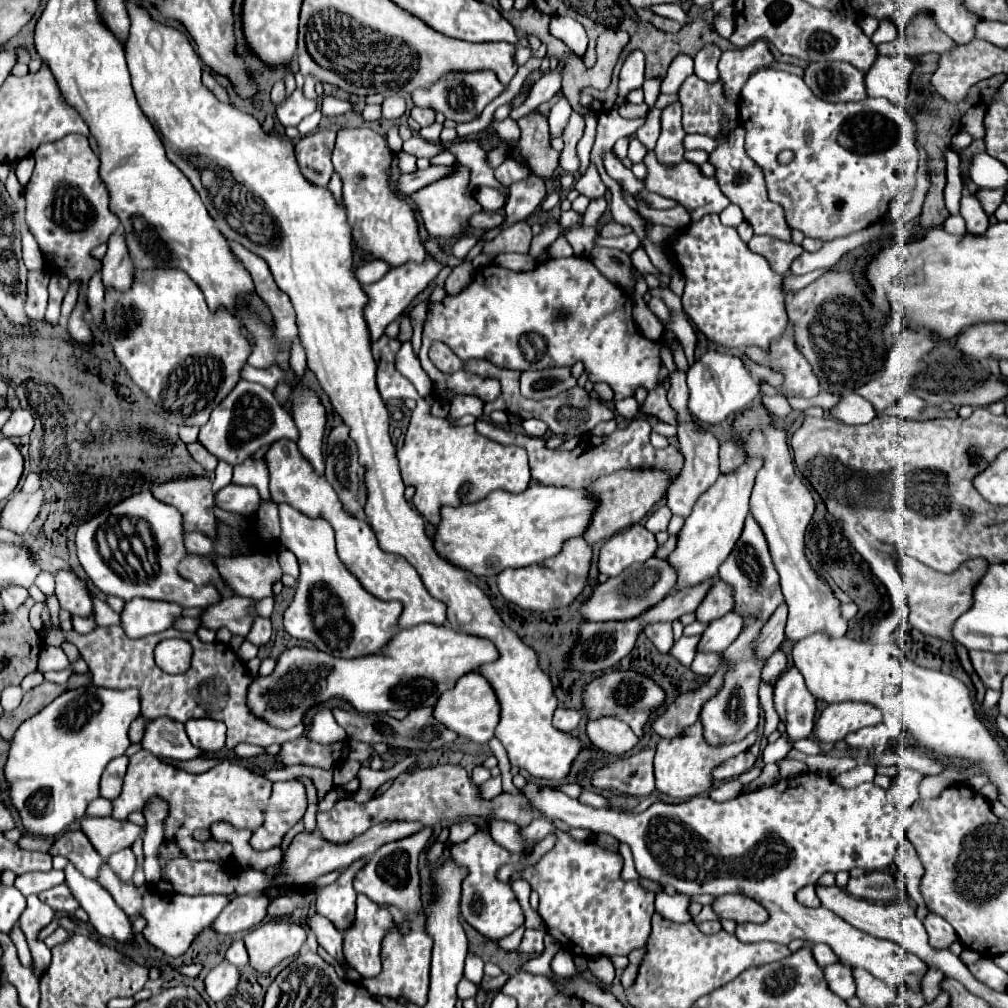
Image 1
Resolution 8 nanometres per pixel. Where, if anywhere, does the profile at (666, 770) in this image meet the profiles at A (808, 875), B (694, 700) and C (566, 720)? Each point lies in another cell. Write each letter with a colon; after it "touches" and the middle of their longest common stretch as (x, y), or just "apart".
A: touches (694, 796)
B: touches (681, 734)
C: apart

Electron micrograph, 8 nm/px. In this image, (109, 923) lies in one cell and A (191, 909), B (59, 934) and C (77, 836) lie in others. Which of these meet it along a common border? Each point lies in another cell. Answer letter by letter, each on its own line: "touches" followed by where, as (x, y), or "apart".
A: touches (112, 897)
B: apart
C: touches (80, 870)

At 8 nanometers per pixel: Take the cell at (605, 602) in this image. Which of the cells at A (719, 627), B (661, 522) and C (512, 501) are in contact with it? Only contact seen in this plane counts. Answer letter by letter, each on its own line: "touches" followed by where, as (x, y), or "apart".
A: apart
B: apart
C: apart

